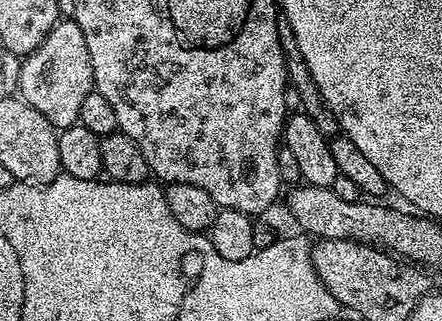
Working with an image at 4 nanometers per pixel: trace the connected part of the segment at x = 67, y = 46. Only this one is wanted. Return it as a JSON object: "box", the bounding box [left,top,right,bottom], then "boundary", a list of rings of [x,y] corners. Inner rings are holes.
{"box":[18,18,95,130],"boundary":[[[63,18],[49,30],[45,42],[35,52],[31,52],[20,66],[20,84],[18,95],[25,103],[33,106],[38,113],[43,114],[56,130],[72,128],[79,122],[81,105],[95,87],[93,78],[93,62],[89,62],[89,46],[85,46],[85,34],[81,34],[81,26],[77,26],[74,19]]]}

